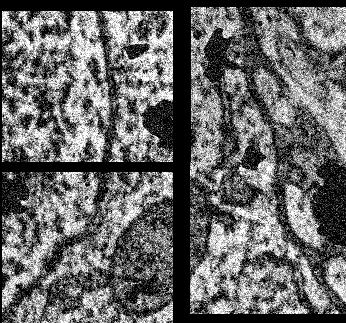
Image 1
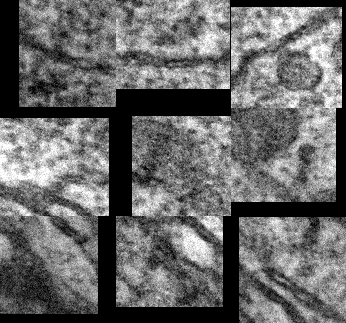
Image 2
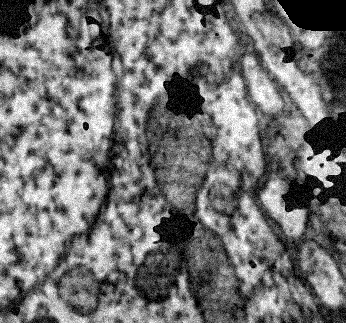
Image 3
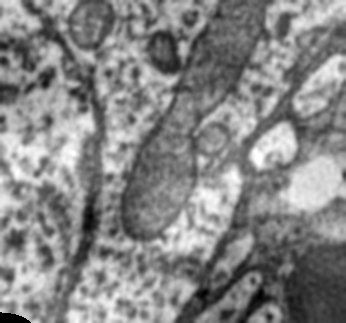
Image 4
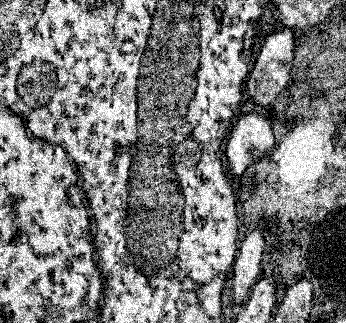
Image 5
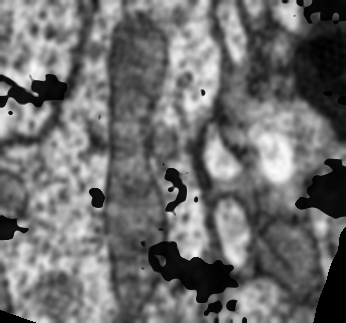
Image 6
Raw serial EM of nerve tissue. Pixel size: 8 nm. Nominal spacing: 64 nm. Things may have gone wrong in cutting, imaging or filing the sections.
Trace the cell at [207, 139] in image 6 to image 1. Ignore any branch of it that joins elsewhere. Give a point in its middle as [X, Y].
[301, 216]

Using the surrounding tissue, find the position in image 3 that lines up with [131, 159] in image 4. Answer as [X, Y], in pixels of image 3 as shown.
[142, 162]

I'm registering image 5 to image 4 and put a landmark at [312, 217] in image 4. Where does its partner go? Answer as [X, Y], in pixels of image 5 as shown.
[312, 187]

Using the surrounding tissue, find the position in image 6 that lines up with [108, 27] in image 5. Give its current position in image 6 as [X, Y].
[70, 262]

